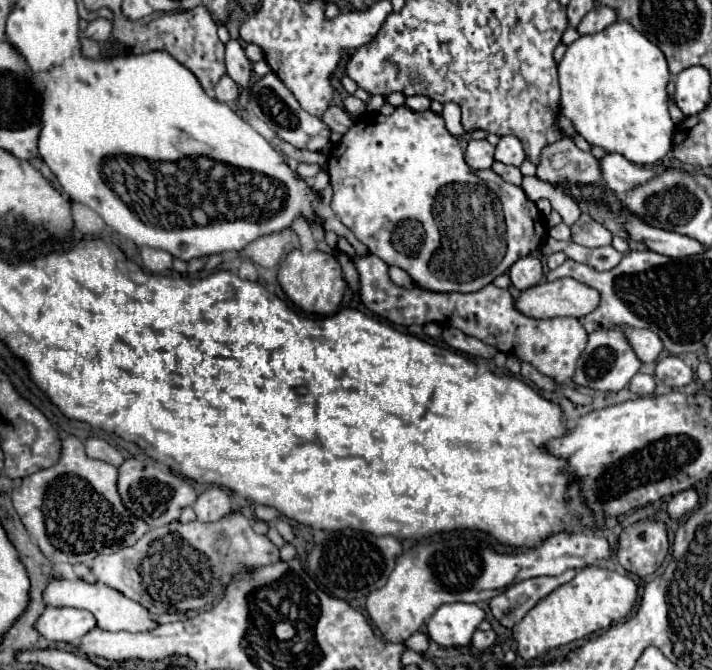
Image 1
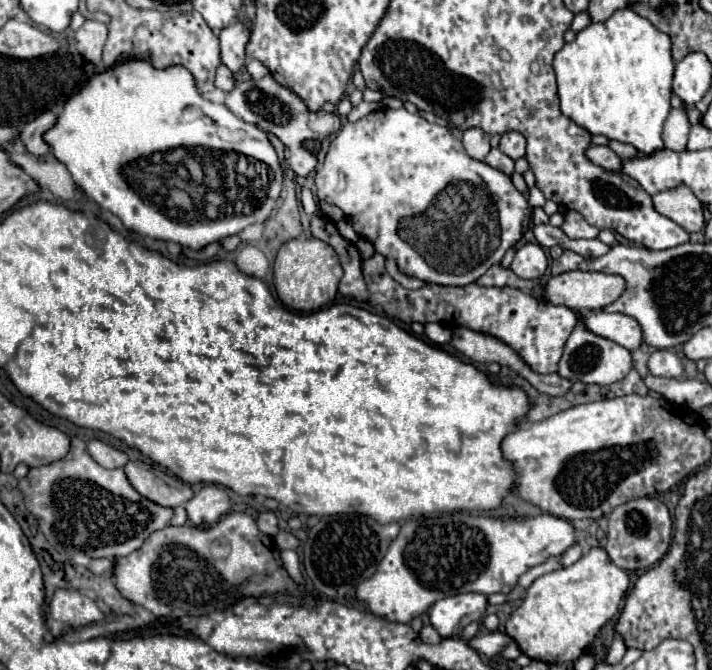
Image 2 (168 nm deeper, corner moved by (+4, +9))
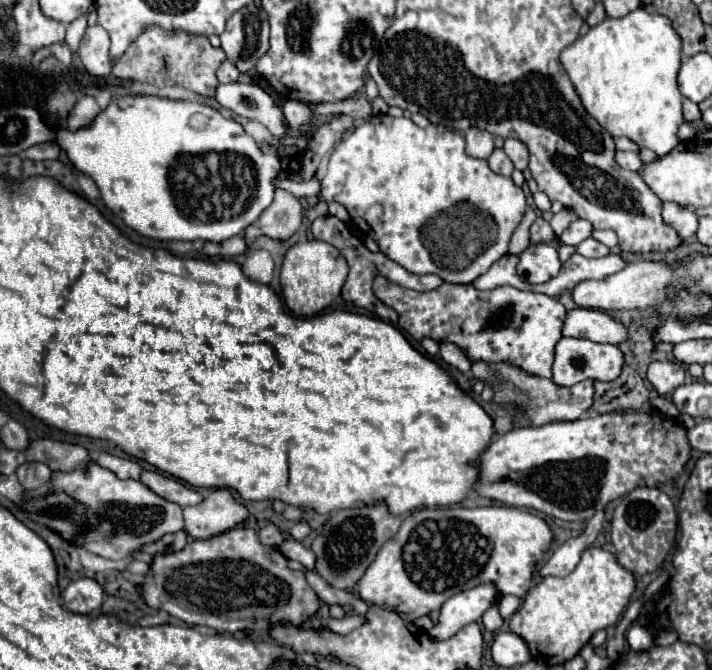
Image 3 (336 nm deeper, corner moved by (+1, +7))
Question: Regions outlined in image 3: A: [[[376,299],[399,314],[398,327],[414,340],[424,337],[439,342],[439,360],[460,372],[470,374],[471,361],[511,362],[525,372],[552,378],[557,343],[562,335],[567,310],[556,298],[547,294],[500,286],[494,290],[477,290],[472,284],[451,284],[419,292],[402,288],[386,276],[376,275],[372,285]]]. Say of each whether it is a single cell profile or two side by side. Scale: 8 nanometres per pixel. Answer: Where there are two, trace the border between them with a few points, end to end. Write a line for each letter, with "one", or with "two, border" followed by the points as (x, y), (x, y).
A: two, border (440, 343), (443, 340), (451, 341), (458, 345), (470, 359)

